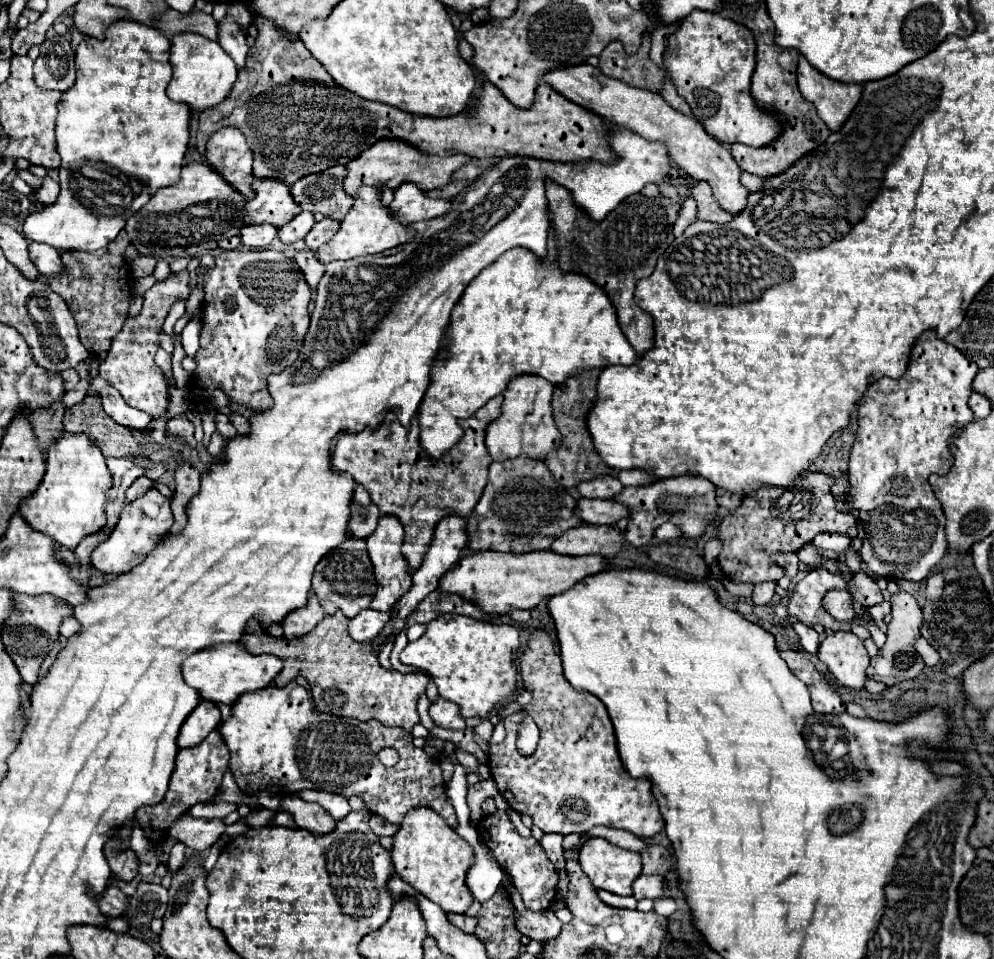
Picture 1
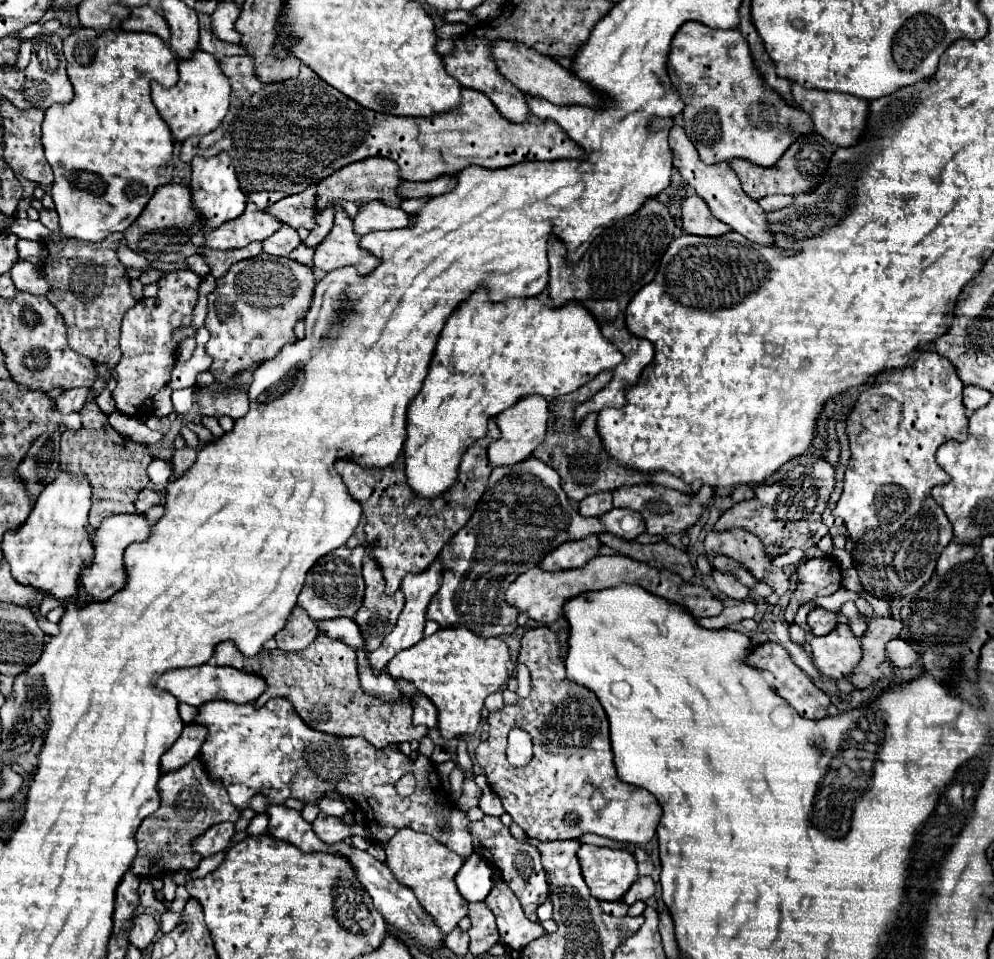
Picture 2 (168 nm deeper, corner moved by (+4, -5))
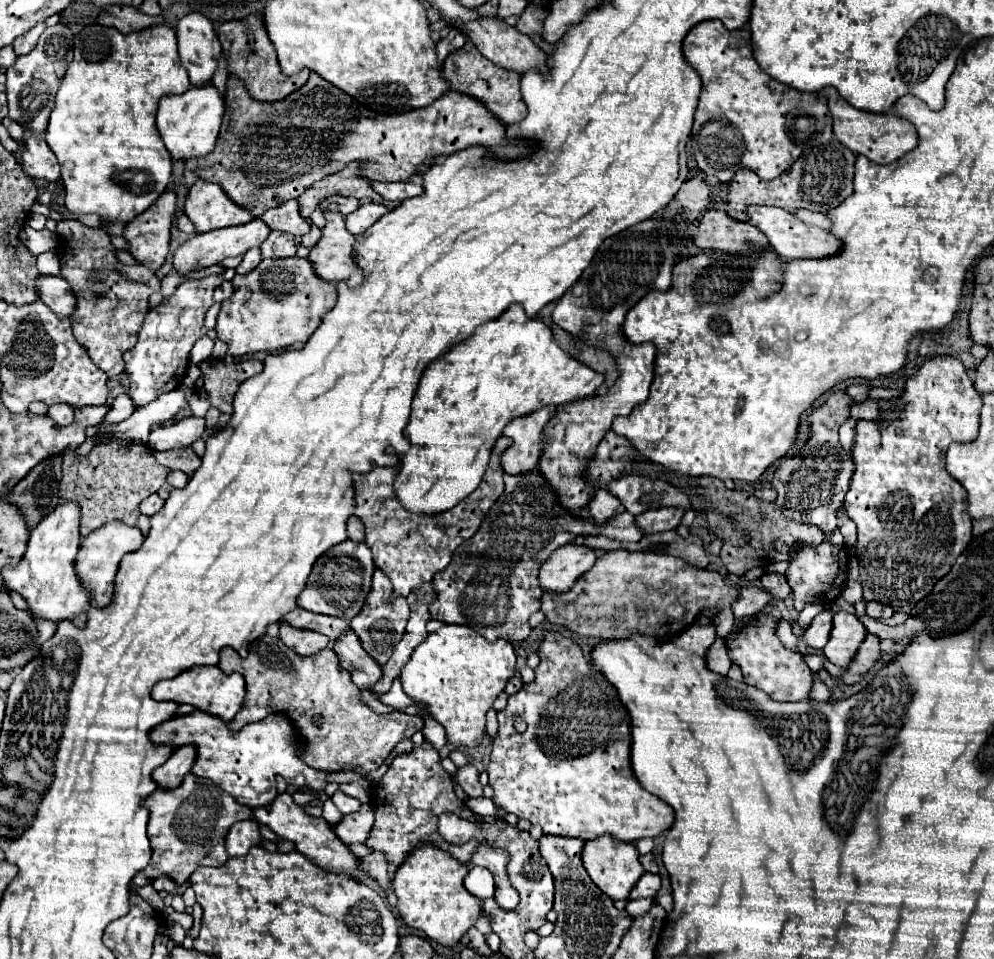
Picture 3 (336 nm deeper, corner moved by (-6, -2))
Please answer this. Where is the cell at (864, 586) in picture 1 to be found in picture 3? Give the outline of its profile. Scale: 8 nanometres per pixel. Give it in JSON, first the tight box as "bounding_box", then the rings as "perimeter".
{"bounding_box":[866,602,894,620],"perimeter":[[[872,602],[872,604],[866,604],[866,614],[868,614],[870,618],[880,620],[880,618],[890,618],[890,616],[894,614],[894,610],[892,610],[890,606],[882,606],[882,604],[878,604],[878,602]]]}

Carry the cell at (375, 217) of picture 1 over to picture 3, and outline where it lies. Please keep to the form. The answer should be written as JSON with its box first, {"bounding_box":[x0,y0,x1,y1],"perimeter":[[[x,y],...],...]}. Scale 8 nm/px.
{"bounding_box":[308,204,362,288],"perimeter":[[[330,204],[326,210],[326,226],[322,228],[322,236],[308,254],[314,274],[334,284],[344,280],[350,288],[356,288],[362,282],[362,272],[350,256],[352,248],[354,236],[346,230],[344,216],[338,212],[338,206]]]}

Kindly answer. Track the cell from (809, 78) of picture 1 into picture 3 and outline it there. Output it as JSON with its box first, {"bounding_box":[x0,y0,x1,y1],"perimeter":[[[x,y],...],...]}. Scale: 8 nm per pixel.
{"bounding_box":[820,88,918,164],"perimeter":[[[824,88],[820,96],[828,98],[828,106],[834,118],[834,136],[838,142],[842,142],[846,148],[850,148],[854,154],[862,154],[870,158],[876,164],[890,164],[898,158],[902,158],[906,152],[914,150],[918,146],[918,134],[916,128],[900,118],[898,114],[870,114],[864,110],[858,110],[850,106],[834,88]]]}

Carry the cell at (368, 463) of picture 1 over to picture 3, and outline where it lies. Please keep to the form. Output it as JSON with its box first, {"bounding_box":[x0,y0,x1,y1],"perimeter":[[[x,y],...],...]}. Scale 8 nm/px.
{"bounding_box":[354,438,508,598],"perimeter":[[[500,438],[496,442],[496,448],[492,452],[492,458],[490,458],[490,466],[484,474],[484,480],[482,484],[466,498],[462,500],[458,506],[454,506],[454,510],[446,512],[446,514],[436,514],[436,516],[416,516],[416,514],[410,514],[406,510],[402,510],[402,506],[398,506],[398,502],[394,502],[394,490],[392,490],[392,480],[396,476],[396,468],[372,468],[370,472],[366,474],[360,474],[354,478],[354,502],[356,502],[356,508],[354,508],[354,516],[362,520],[364,528],[366,528],[366,544],[368,548],[372,550],[372,556],[374,556],[374,566],[380,568],[392,582],[394,586],[394,598],[398,596],[408,596],[414,588],[418,588],[422,582],[430,582],[434,572],[438,570],[444,570],[444,566],[448,566],[454,550],[470,536],[476,534],[476,530],[480,528],[484,516],[488,514],[490,506],[502,496],[504,492],[504,482],[502,482],[502,476],[504,476],[504,470],[500,466],[500,450],[504,450],[508,446],[508,438]]]}

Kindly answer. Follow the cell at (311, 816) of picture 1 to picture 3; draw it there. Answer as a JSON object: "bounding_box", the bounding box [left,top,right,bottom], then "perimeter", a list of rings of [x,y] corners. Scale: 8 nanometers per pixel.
{"bounding_box":[334,804,374,844],"perimeter":[[[364,804],[358,812],[344,816],[344,820],[334,826],[334,834],[344,844],[364,842],[368,838],[372,824],[374,824],[374,808],[370,804]]]}

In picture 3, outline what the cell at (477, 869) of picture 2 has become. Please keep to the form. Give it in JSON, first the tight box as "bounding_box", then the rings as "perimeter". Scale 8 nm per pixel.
{"bounding_box":[464,866,494,900],"perimeter":[[[478,866],[470,868],[470,872],[464,880],[464,886],[470,894],[474,894],[480,900],[494,896],[494,876],[486,868],[478,868]]]}

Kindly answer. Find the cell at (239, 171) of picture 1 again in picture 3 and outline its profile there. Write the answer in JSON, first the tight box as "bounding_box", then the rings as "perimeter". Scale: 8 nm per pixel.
{"bounding_box":[184,182,252,234],"perimeter":[[[196,182],[186,198],[184,214],[196,228],[196,234],[204,234],[218,228],[240,226],[252,220],[248,210],[240,210],[226,198],[224,190],[218,184]]]}

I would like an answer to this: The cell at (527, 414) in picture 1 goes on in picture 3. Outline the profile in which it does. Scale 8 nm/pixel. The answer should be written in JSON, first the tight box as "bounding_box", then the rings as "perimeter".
{"bounding_box":[502,406,556,474],"perimeter":[[[546,406],[544,410],[536,410],[534,414],[528,414],[526,418],[514,418],[510,422],[502,436],[512,438],[512,446],[502,454],[502,468],[506,474],[526,474],[536,468],[542,442],[544,426],[550,422],[550,418],[556,414],[554,406]]]}

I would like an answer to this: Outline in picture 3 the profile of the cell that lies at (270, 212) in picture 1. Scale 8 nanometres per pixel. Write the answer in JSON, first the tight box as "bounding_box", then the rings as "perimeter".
{"bounding_box":[172,218,270,274],"perimeter":[[[254,218],[246,226],[228,226],[228,228],[212,230],[208,234],[196,234],[192,240],[184,242],[174,252],[172,266],[178,274],[188,274],[190,270],[202,270],[202,268],[222,262],[228,256],[240,256],[240,254],[246,254],[250,248],[258,248],[266,240],[268,234],[270,234],[270,230],[266,230],[266,224],[260,218]]]}

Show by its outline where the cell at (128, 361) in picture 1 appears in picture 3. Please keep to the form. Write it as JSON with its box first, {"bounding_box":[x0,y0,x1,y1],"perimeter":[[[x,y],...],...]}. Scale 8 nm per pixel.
{"bounding_box":[124,274,222,406],"perimeter":[[[222,274],[208,276],[202,280],[186,280],[178,286],[174,296],[162,300],[158,308],[146,314],[136,346],[124,356],[126,374],[130,376],[130,398],[136,406],[146,406],[160,394],[170,392],[182,384],[190,362],[190,350],[194,342],[208,332],[204,326],[204,316],[214,304],[212,292],[222,282]]]}

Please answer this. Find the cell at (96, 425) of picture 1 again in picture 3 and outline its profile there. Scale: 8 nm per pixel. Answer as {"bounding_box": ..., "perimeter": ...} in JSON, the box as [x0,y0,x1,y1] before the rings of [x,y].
{"bounding_box":[60,442,170,536],"perimeter":[[[112,442],[106,446],[94,446],[86,458],[78,458],[74,450],[64,452],[60,500],[76,502],[80,506],[80,536],[88,536],[108,520],[120,520],[128,526],[136,526],[140,516],[138,504],[150,494],[158,492],[166,482],[170,470],[160,466],[146,444]]]}

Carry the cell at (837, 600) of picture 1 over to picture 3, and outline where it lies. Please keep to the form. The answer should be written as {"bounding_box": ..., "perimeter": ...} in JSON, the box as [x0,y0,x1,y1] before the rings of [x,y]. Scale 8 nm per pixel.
{"bounding_box":[804,610,830,650],"perimeter":[[[824,610],[804,630],[804,642],[808,648],[822,650],[828,642],[828,636],[830,636],[830,610]]]}

